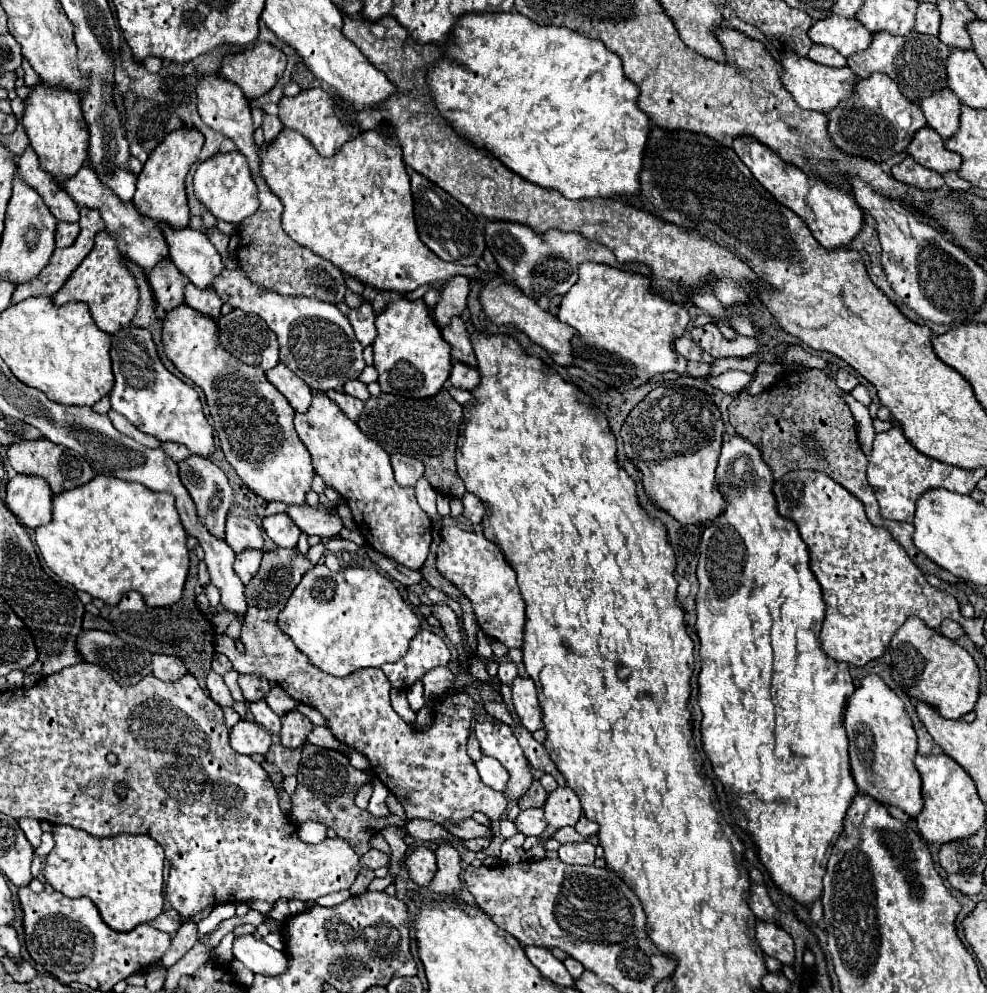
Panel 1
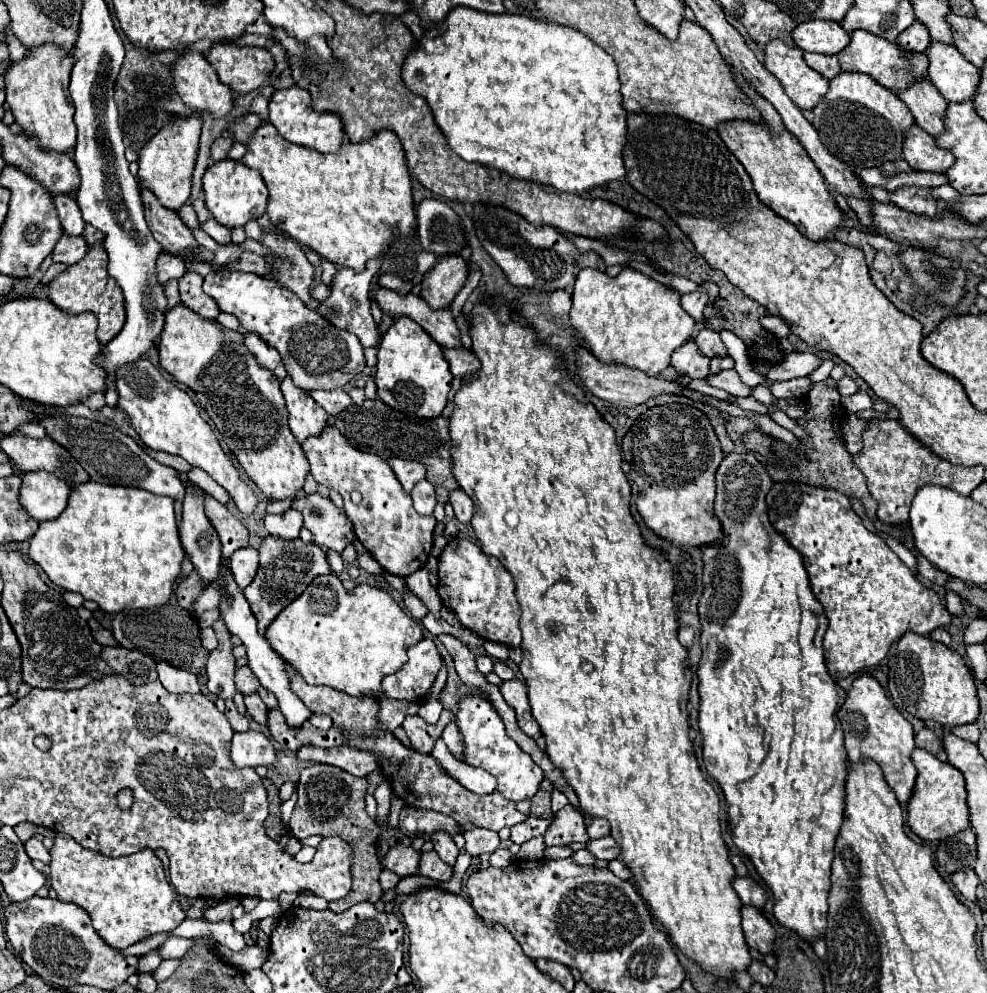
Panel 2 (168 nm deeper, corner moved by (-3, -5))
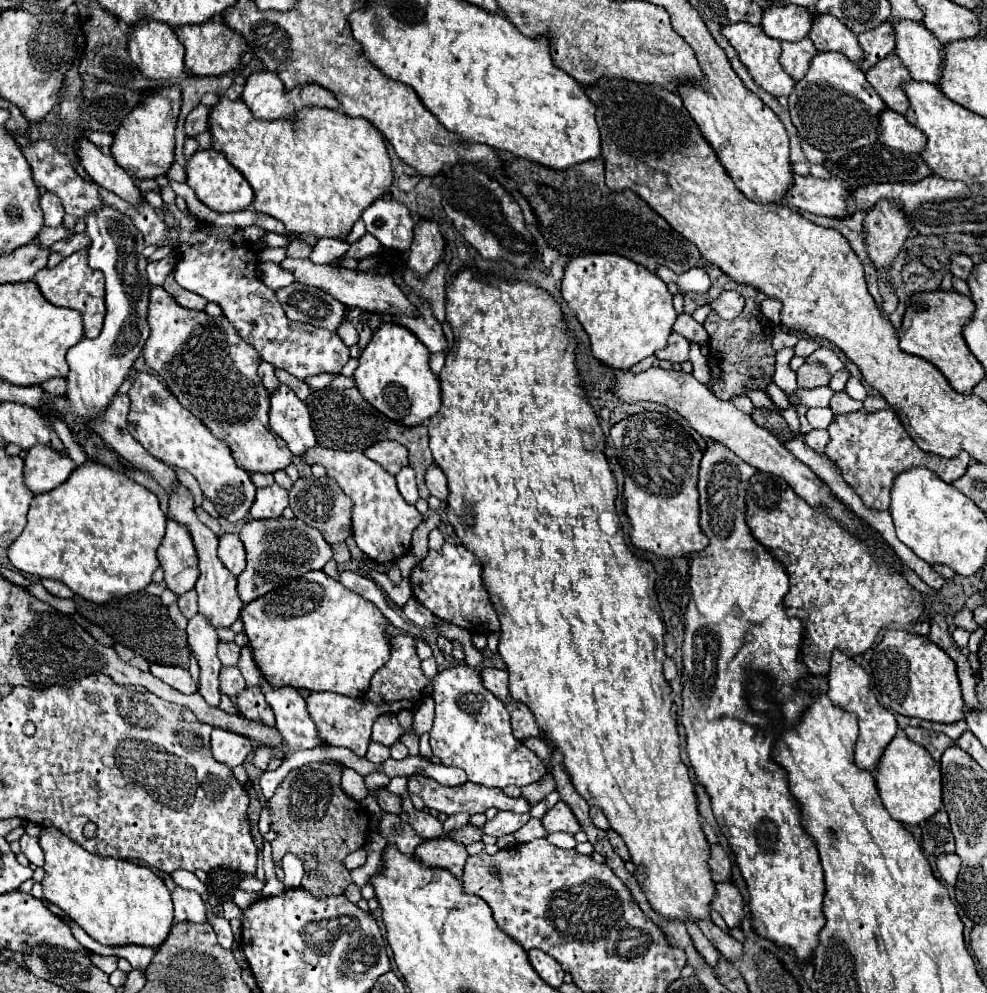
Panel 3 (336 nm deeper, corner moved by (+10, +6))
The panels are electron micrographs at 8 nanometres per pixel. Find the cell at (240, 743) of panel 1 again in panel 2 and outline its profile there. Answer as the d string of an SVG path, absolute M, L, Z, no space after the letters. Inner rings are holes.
M235 732L231 740L231 760L237 768L269 766L275 762L275 748L261 732Z

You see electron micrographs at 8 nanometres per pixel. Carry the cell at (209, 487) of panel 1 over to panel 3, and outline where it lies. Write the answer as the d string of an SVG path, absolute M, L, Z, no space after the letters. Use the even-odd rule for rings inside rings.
M168 521L166 535L156 551L164 569L166 587L178 597L188 593L198 577L198 557L188 529L176 521Z

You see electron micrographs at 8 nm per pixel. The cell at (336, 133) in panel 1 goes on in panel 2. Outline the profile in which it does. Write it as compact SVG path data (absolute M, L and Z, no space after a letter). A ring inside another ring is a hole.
M293 86L289 90L277 90L273 98L269 100L269 122L285 136L289 142L309 146L321 154L335 152L345 142L345 132L341 126L341 118L337 114L319 114L313 108L313 100L309 92L305 92L299 86Z

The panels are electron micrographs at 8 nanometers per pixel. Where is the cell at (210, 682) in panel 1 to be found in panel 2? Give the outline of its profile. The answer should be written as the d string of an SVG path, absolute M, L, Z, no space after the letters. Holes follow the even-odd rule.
M217 620L217 624L213 624L217 638L219 638L219 646L209 654L207 660L207 676L209 676L209 692L213 692L215 696L223 698L223 700L231 700L235 696L235 682L233 682L233 674L235 674L235 656L231 654L233 644L229 640L229 632L223 624L223 620Z

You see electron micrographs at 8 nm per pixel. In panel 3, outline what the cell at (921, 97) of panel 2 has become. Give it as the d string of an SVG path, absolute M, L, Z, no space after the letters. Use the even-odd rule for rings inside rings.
M890 53L886 59L878 61L874 67L870 67L866 73L868 83L876 89L876 93L882 97L888 109L896 113L904 113L908 109L908 97L902 91L902 85L910 81L908 69L896 59L894 53Z

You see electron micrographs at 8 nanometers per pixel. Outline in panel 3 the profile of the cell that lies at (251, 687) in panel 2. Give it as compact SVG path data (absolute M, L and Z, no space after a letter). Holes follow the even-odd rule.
M226 641L218 643L218 657L222 665L236 665L238 655L240 655L240 647L236 643L226 643Z

